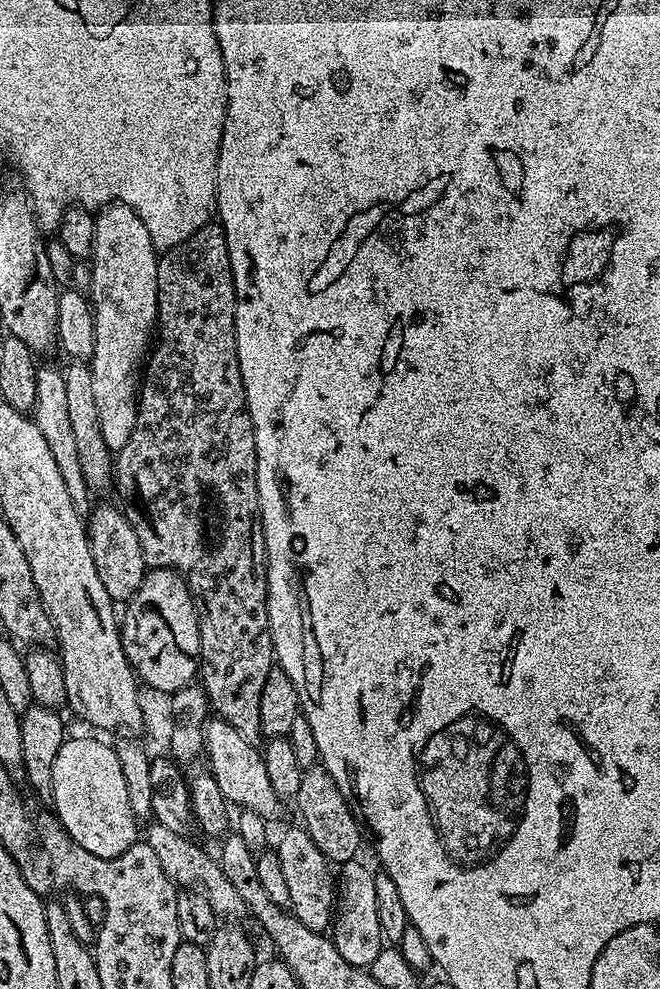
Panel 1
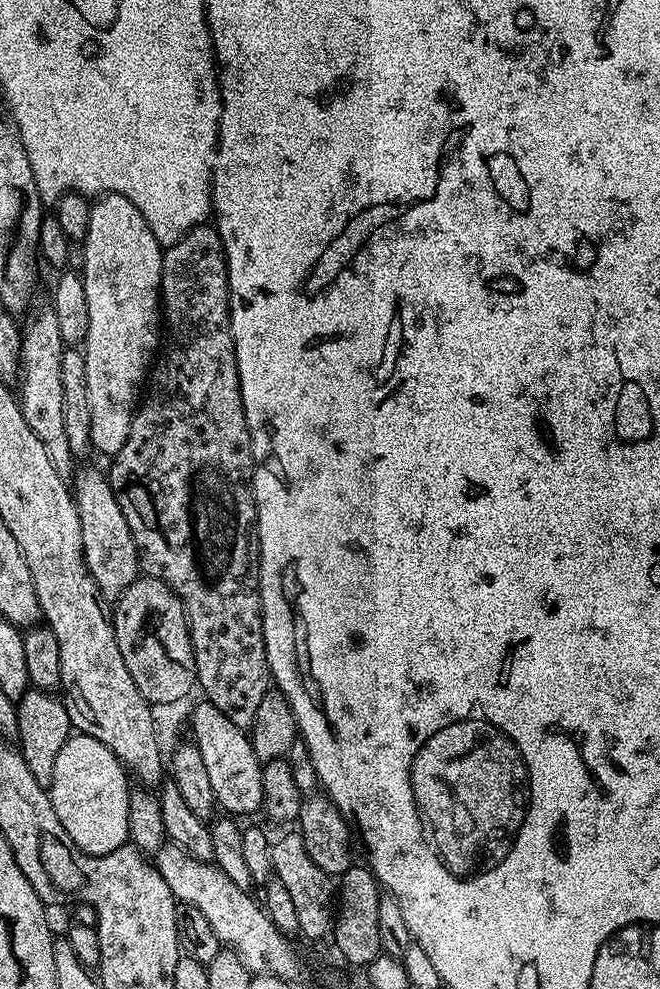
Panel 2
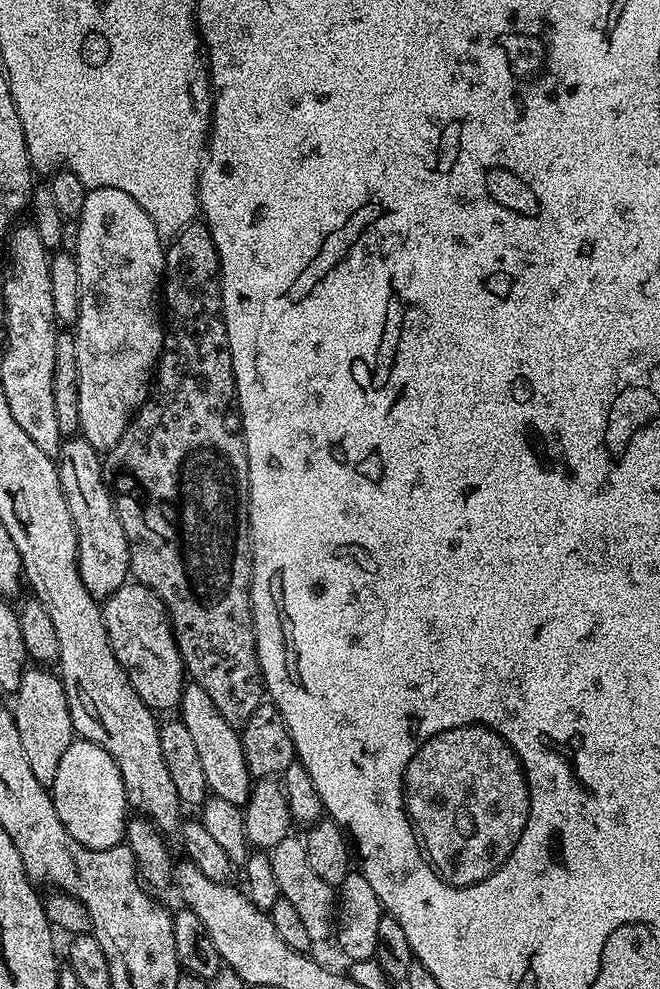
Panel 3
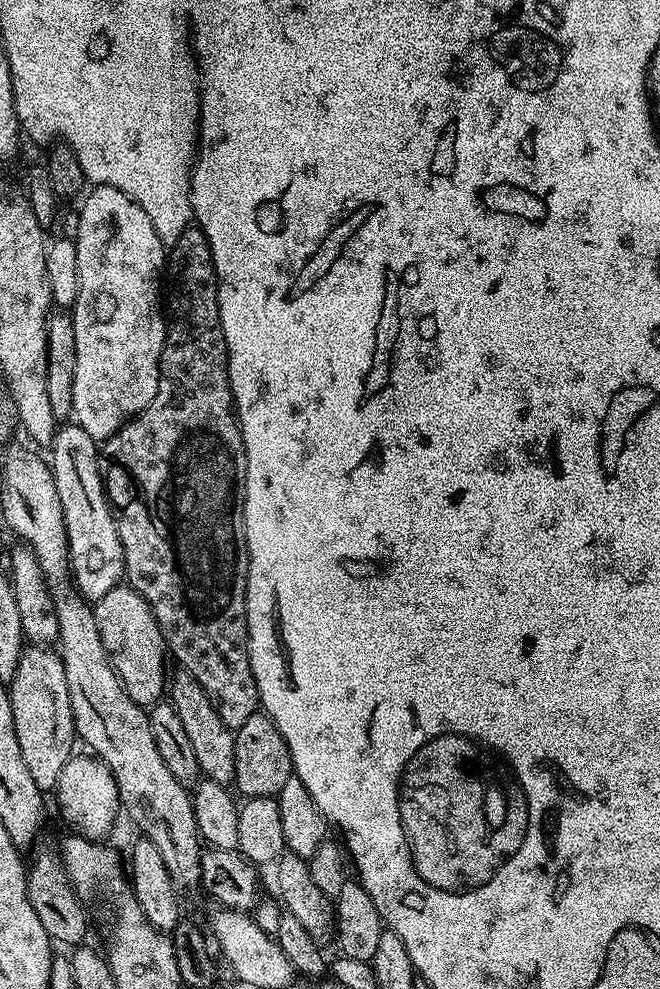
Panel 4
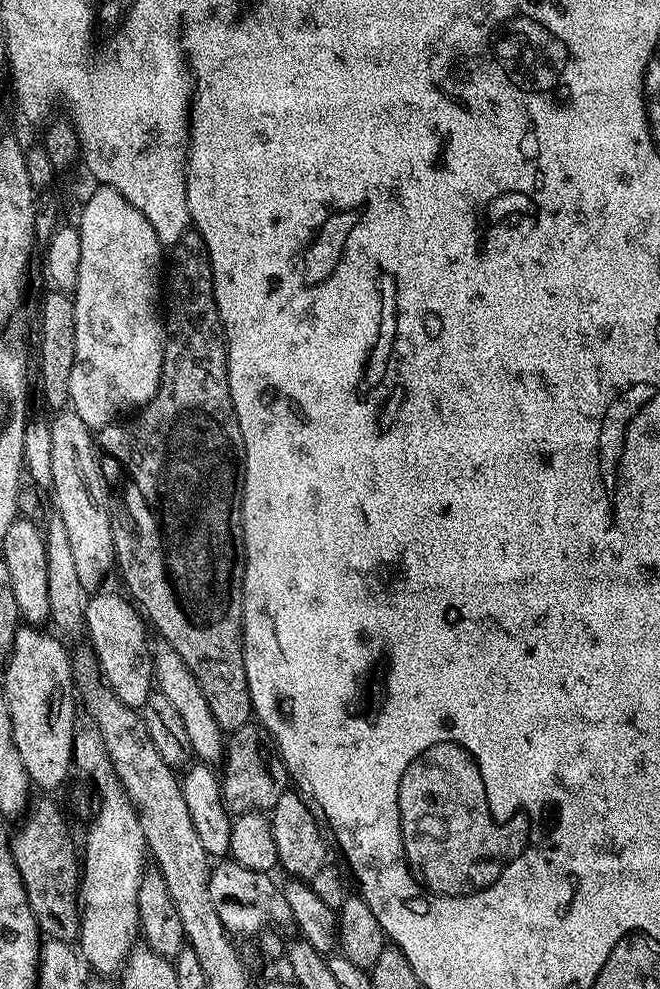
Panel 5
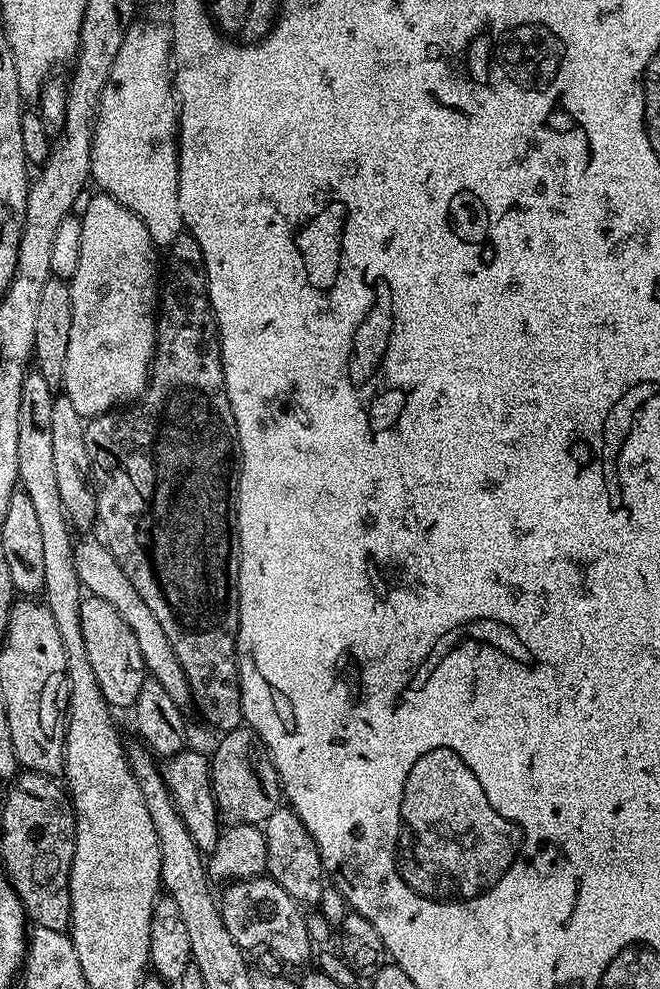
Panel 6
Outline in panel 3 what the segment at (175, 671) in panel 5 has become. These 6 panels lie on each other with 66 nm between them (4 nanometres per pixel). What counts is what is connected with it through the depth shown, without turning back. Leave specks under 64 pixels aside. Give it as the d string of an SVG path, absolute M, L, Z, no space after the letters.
M188 682L185 683L184 693L178 705L178 719L186 726L198 750L198 759L202 761L202 771L206 774L209 793L218 798L226 798L226 802L238 805L248 803L250 791L250 773L248 763L242 754L240 732L231 728L218 714L218 706L210 699L210 694L202 690L202 686Z

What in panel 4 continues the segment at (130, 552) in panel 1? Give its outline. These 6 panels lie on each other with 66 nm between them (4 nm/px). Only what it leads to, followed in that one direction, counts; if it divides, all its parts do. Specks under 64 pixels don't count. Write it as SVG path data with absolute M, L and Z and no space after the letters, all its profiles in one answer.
M64 422L56 429L50 451L52 477L66 526L70 576L75 591L85 601L95 602L102 598L102 594L110 594L110 590L121 587L126 576L116 518L113 509L108 509L108 500L104 497L106 480L104 484L100 477L98 441L90 438L90 434L86 434L86 430L82 430L82 426L75 422Z

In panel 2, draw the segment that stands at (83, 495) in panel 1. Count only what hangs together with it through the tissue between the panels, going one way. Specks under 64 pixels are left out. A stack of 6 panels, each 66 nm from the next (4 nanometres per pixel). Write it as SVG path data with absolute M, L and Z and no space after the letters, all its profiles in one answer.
M44 306L41 312L35 312L31 313L32 321L28 325L25 323L22 328L18 401L26 418L26 426L30 426L38 442L42 442L50 458L50 466L54 466L58 478L68 482L74 475L74 457L62 415L62 358L66 345L62 334L58 334L58 318L54 310Z

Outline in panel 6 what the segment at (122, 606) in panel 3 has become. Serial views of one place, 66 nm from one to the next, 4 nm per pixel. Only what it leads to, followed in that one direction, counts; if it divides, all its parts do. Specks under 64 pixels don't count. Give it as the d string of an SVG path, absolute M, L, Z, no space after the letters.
M85 595L80 602L80 626L82 642L86 642L86 658L90 658L94 678L98 678L102 698L106 698L109 708L113 710L131 709L146 679L142 650L134 638L134 630L122 622L122 614L118 614L110 602L102 602L102 598L90 595Z

